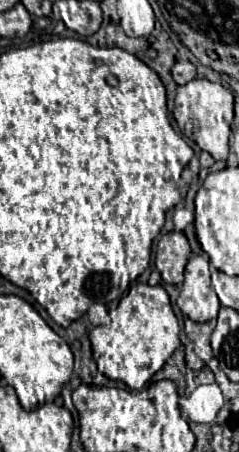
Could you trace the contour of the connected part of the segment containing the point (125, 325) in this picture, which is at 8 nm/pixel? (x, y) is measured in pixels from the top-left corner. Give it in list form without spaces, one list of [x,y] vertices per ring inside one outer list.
[[[135,283],[127,291],[127,295],[119,301],[115,311],[111,311],[111,323],[105,327],[95,327],[89,333],[91,347],[93,347],[93,357],[97,361],[97,367],[103,375],[123,381],[131,389],[141,389],[161,367],[163,363],[173,355],[173,351],[181,345],[179,343],[179,321],[171,309],[171,301],[167,291],[161,285],[147,285],[147,283]]]

